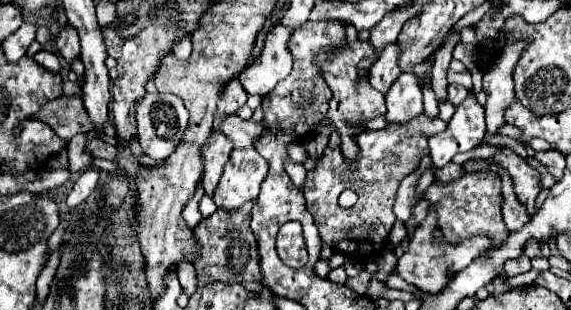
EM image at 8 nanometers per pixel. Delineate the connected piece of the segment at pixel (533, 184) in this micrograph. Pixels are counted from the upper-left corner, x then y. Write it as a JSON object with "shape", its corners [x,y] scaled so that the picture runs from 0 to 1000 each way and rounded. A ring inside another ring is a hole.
{"shape":[[[890,477],[883,490],[872,490],[862,516],[872,516],[876,535],[883,535],[893,555],[911,658],[918,658],[925,690],[935,697],[935,684],[939,684],[939,639],[942,639],[942,626],[949,613],[949,600],[946,600],[946,555],[935,548],[932,535],[925,535],[907,497],[900,497]]]}

